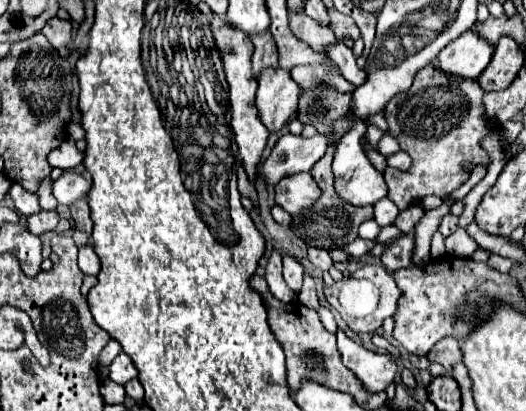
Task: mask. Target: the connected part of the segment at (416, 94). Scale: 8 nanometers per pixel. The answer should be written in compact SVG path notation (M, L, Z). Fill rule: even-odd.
M427 64L415 76L411 90L399 94L399 98L393 98L385 106L389 134L399 140L401 150L413 160L407 172L395 168L385 170L389 198L399 206L399 210L405 210L413 202L431 194L443 198L465 184L475 166L489 166L491 160L481 148L481 140L499 130L499 126L487 120L481 98L483 90L475 78L451 78L433 64ZM465 164L471 164L471 172L467 172Z

